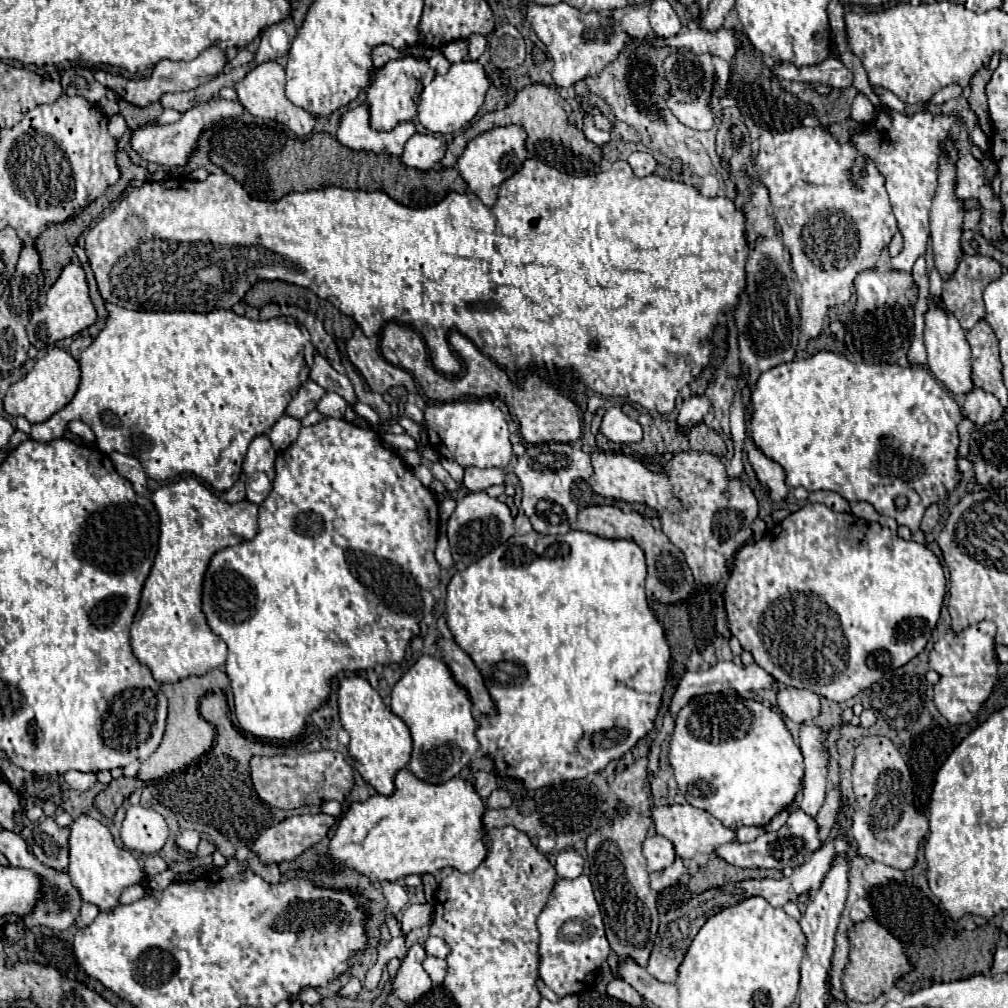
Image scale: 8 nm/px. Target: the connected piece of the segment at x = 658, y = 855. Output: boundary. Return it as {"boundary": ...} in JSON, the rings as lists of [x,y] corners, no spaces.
{"boundary":[[[653,834],[653,836],[647,836],[643,842],[643,856],[647,860],[647,870],[659,872],[659,870],[673,864],[675,848],[667,838]]]}

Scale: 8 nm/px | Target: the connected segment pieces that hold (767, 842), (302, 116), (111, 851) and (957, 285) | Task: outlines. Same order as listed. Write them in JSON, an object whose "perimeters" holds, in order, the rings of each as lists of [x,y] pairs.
{"perimeters":[[[[795,810],[791,812],[787,824],[781,826],[779,830],[765,832],[751,844],[741,844],[741,842],[725,844],[725,848],[717,848],[717,856],[739,868],[777,868],[777,870],[783,870],[785,866],[797,868],[821,846],[817,830],[819,828],[813,816],[805,816],[805,812]]],[[[277,62],[259,64],[239,84],[235,84],[235,88],[237,88],[237,94],[239,94],[239,102],[243,104],[243,108],[249,114],[277,120],[277,122],[289,126],[297,136],[311,134],[311,130],[315,126],[315,116],[287,100],[287,96],[285,96],[285,68],[281,64],[277,64]]],[[[85,814],[77,816],[69,828],[71,828],[71,834],[69,834],[67,874],[73,882],[73,886],[79,890],[81,898],[85,902],[97,904],[101,910],[111,910],[111,908],[119,906],[119,894],[125,888],[139,884],[143,878],[145,878],[147,886],[169,886],[175,880],[175,874],[171,870],[161,872],[157,878],[147,878],[141,872],[139,862],[133,858],[133,854],[117,848],[109,828],[105,824],[101,824],[99,820],[93,820],[91,816],[85,816]]],[[[973,254],[973,256],[963,256],[959,262],[957,272],[953,274],[953,278],[945,280],[943,284],[943,302],[947,306],[947,310],[959,320],[961,328],[969,330],[973,328],[973,324],[977,320],[981,320],[985,316],[985,306],[983,306],[983,290],[987,288],[987,284],[991,284],[993,280],[997,280],[997,276],[1001,276],[1001,264],[995,262],[993,258],[981,256],[981,254]]]]}

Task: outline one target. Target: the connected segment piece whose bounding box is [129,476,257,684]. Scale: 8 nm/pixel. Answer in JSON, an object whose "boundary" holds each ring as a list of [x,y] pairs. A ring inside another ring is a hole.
{"boundary":[[[193,476],[157,488],[151,494],[151,502],[155,504],[155,510],[159,514],[159,550],[151,566],[151,572],[143,584],[139,610],[131,624],[129,636],[135,658],[151,670],[153,678],[159,684],[163,684],[163,682],[179,682],[193,674],[197,676],[207,674],[209,670],[225,666],[227,644],[207,626],[205,614],[201,610],[201,586],[203,586],[205,568],[215,552],[251,540],[257,534],[257,506],[249,504],[247,500],[239,504],[227,504],[219,500],[213,492],[209,492]]]}

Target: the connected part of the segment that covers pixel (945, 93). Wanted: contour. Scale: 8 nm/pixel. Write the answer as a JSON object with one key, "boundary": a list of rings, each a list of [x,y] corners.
{"boundary":[[[957,84],[946,86],[933,96],[933,98],[928,102],[927,108],[940,106],[951,99],[957,99],[962,91],[961,86],[958,86]]]}

